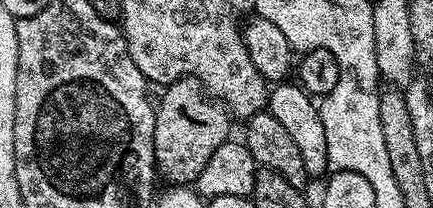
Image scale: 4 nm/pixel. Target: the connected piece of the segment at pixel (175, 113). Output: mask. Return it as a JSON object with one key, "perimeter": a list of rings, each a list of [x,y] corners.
{"perimeter":[[[177,79],[175,83],[165,84],[162,100],[157,100],[154,113],[154,166],[157,174],[166,185],[190,185],[200,177],[204,165],[208,165],[208,157],[220,149],[231,138],[231,116],[225,107],[213,98],[198,79]]]}

